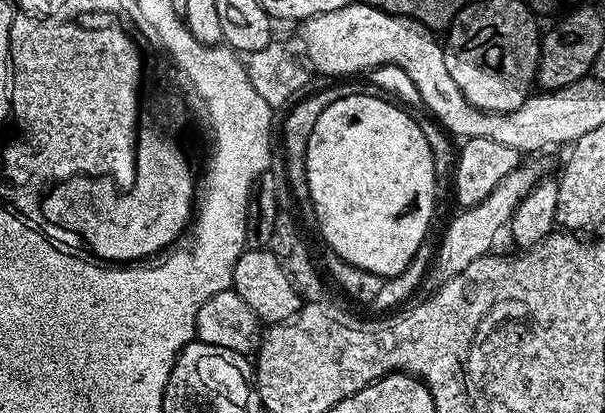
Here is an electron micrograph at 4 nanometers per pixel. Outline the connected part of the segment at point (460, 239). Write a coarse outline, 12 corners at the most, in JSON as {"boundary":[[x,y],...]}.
{"boundary":[[516,167],[448,223],[434,271],[449,279],[489,254],[534,186]]}

